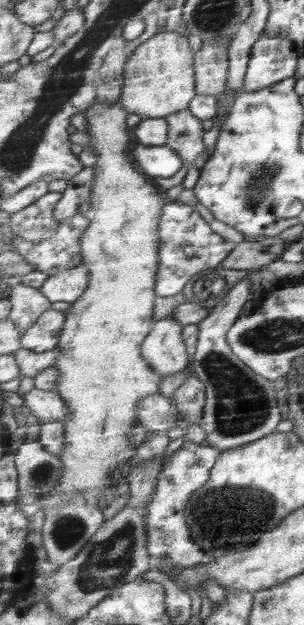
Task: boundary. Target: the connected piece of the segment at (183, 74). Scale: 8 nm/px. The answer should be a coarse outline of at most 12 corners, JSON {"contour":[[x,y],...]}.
{"contour":[[164,32],[127,63],[131,114],[167,118],[199,95],[188,35]]}

